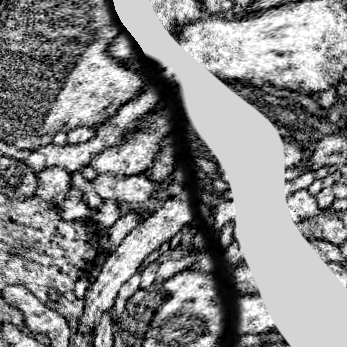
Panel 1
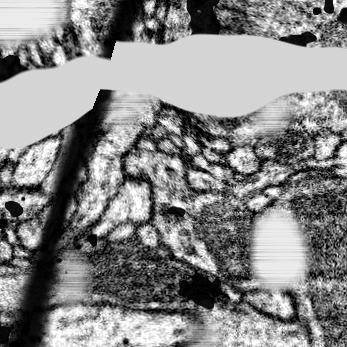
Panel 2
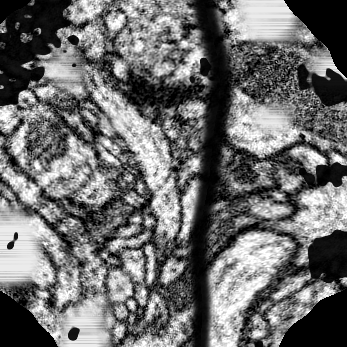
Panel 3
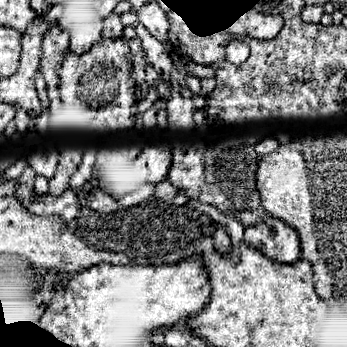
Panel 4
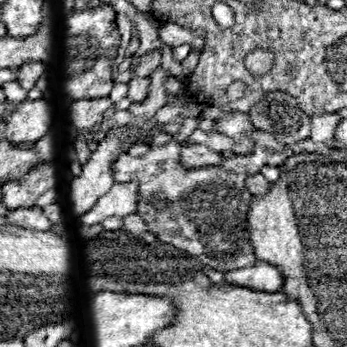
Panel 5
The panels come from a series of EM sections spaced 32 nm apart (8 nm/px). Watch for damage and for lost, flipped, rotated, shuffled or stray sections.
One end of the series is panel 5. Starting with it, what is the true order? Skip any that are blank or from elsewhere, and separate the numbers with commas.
5, 2, 4, 3, 1

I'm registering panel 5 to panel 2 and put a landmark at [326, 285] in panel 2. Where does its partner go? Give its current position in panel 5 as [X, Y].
[317, 258]

